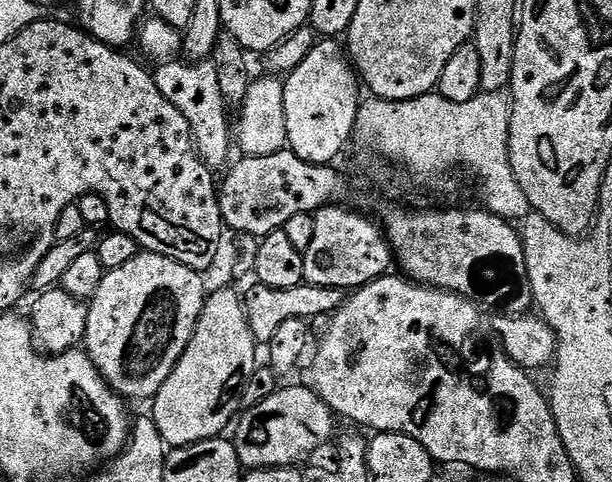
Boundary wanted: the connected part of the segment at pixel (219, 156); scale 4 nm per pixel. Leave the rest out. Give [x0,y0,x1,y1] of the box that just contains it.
[153,60,233,168]

